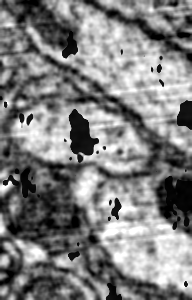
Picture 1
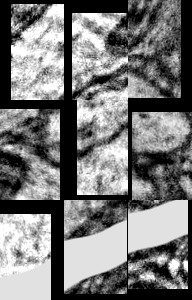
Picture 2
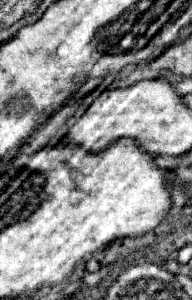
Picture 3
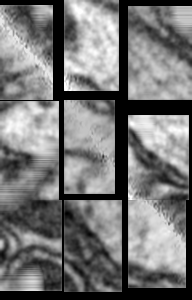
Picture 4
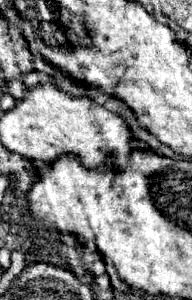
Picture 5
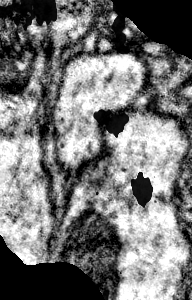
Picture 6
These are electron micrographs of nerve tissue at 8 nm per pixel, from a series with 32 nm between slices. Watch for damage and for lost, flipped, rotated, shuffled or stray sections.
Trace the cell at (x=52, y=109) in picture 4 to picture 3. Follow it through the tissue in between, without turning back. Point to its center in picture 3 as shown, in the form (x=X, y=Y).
(x=153, y=112)

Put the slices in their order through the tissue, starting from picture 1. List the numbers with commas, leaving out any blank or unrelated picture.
1, 4, 2, 5, 6, 3

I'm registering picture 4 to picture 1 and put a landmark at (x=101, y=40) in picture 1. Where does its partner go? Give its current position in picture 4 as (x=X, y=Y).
(x=95, y=36)

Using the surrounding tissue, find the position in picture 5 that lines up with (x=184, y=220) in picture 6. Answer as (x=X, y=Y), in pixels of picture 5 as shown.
(x=106, y=265)

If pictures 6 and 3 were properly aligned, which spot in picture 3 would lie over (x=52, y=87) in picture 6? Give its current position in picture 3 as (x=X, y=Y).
(x=123, y=79)

